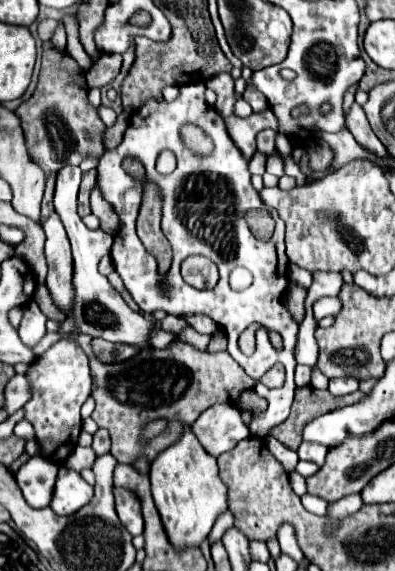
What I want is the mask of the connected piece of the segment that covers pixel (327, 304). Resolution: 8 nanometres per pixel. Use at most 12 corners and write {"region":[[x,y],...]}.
{"region":[[338,296],[314,302],[316,324],[330,314],[338,314],[342,302]]}

